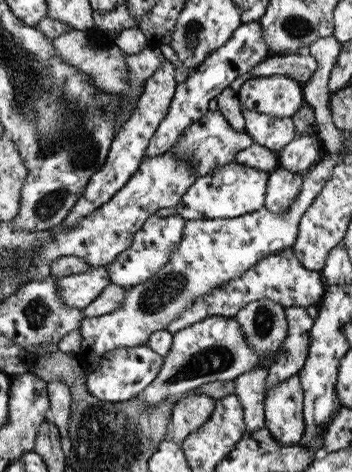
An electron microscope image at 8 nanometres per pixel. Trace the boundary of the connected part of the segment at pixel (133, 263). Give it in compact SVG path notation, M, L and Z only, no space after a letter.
M177 213L167 217L160 217L157 214L149 216L133 237L132 246L129 246L116 261L104 266L111 276L111 284L131 288L160 273L162 266L169 261L171 252L180 244L185 223L186 220Z

